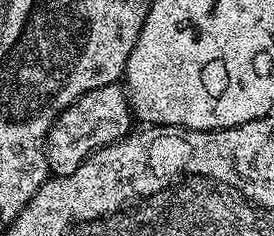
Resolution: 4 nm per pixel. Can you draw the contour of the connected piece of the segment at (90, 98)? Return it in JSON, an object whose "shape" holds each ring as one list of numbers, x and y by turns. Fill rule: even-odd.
{"shape":[[110,83,101,89,85,93,59,114,47,134,45,150,50,174,58,177,73,173,73,169,80,167,93,152,132,134,131,123,133,124,131,106,127,104,126,90,119,83]]}

